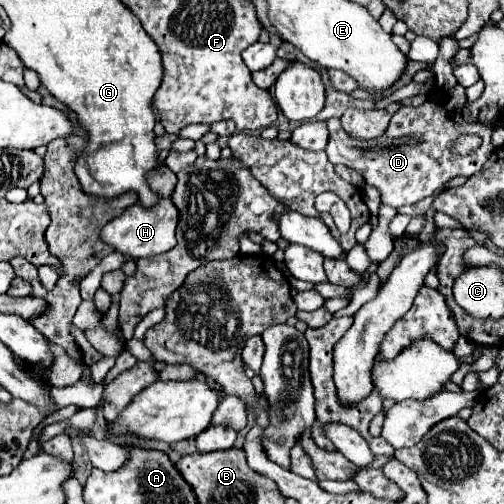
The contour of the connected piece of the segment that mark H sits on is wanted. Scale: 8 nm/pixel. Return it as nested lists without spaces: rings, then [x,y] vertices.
[[[162,198],[154,206],[144,206],[136,202],[134,206],[128,206],[120,216],[116,216],[112,222],[108,222],[100,234],[104,242],[114,246],[116,252],[130,254],[132,258],[152,258],[158,254],[164,254],[176,246],[176,224],[178,224],[178,208],[172,198]]]

